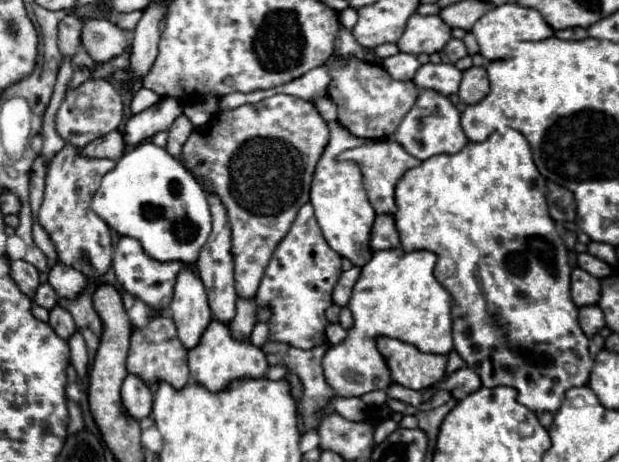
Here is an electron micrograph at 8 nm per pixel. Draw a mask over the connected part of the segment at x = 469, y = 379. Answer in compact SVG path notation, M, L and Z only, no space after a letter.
M461 368L455 374L451 374L449 378L445 378L443 382L439 382L439 388L443 388L443 390L461 388L463 392L471 394L471 392L481 388L481 380L479 380L479 376L471 368Z

